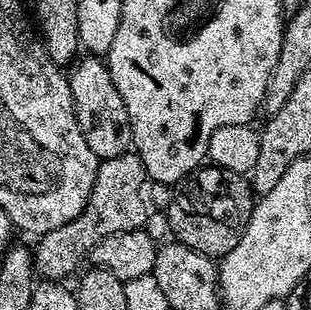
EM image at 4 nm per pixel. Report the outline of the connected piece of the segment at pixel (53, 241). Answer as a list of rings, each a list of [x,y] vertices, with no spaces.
[[[134,152],[102,159],[93,180],[93,192],[89,192],[89,200],[83,211],[69,220],[69,224],[42,235],[36,241],[39,243],[34,243],[36,275],[43,280],[67,280],[63,278],[69,277],[82,264],[83,258],[85,262],[91,249],[101,244],[101,240],[114,234],[144,229],[143,182],[146,178],[147,170],[143,161]]]

